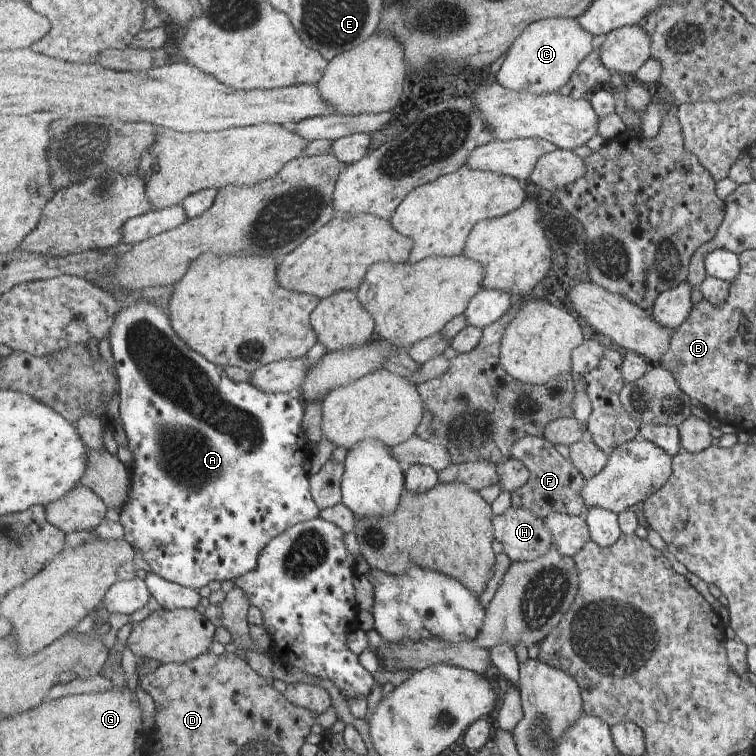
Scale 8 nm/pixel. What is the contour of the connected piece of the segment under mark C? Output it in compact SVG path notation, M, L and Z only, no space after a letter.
M548 18L531 23L515 41L497 72L499 83L505 88L534 95L557 93L563 88L579 64L593 51L596 36L579 19Z

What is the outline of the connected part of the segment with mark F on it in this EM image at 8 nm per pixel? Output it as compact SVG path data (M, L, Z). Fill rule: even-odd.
M526 436L518 440L512 448L512 456L522 460L529 468L529 480L521 493L513 495L511 506L530 508L546 519L554 512L584 515L588 506L583 496L586 479L575 468L570 459L561 456L551 441L545 437Z

